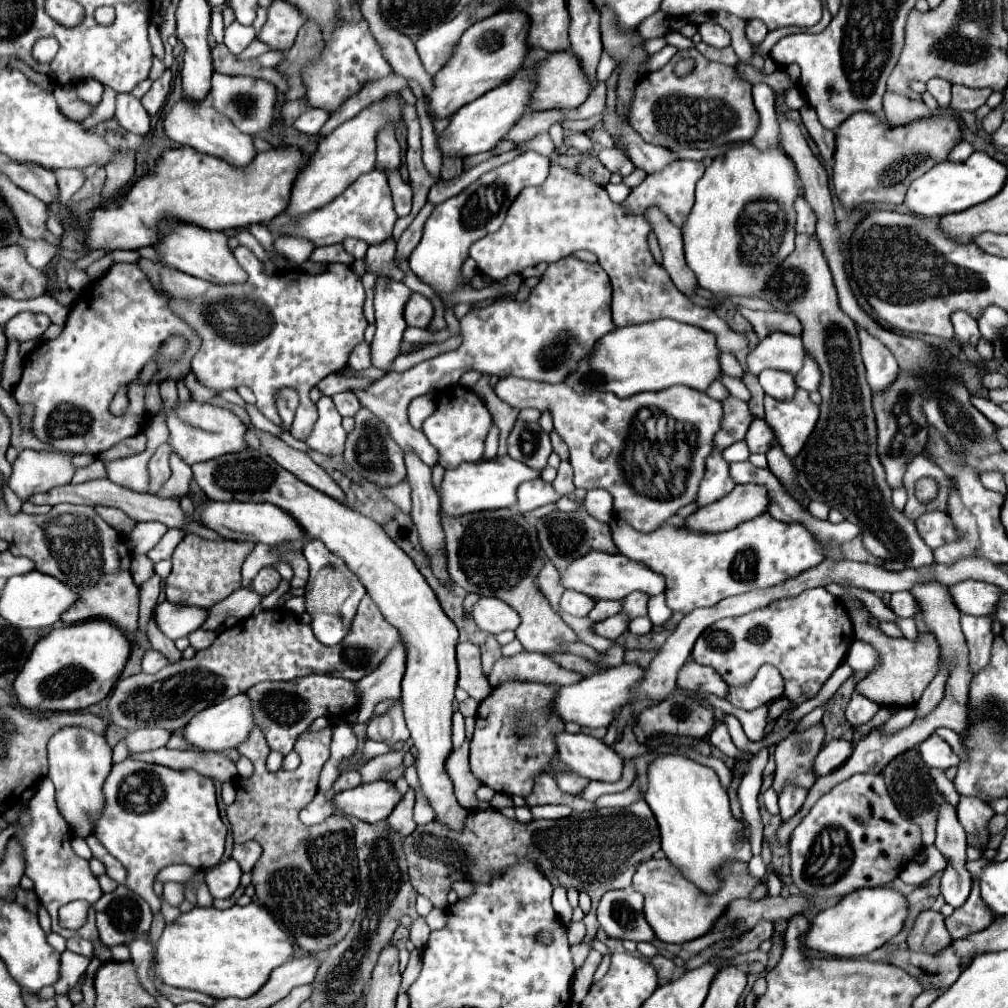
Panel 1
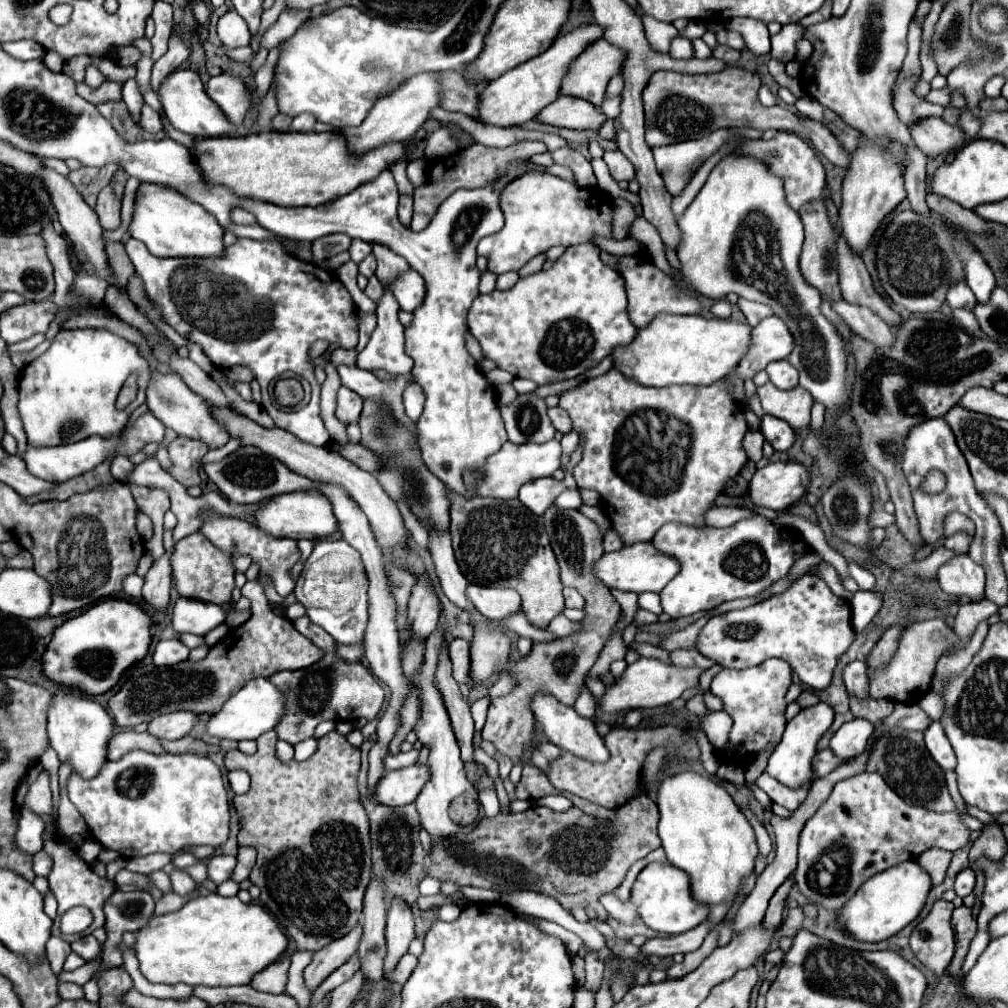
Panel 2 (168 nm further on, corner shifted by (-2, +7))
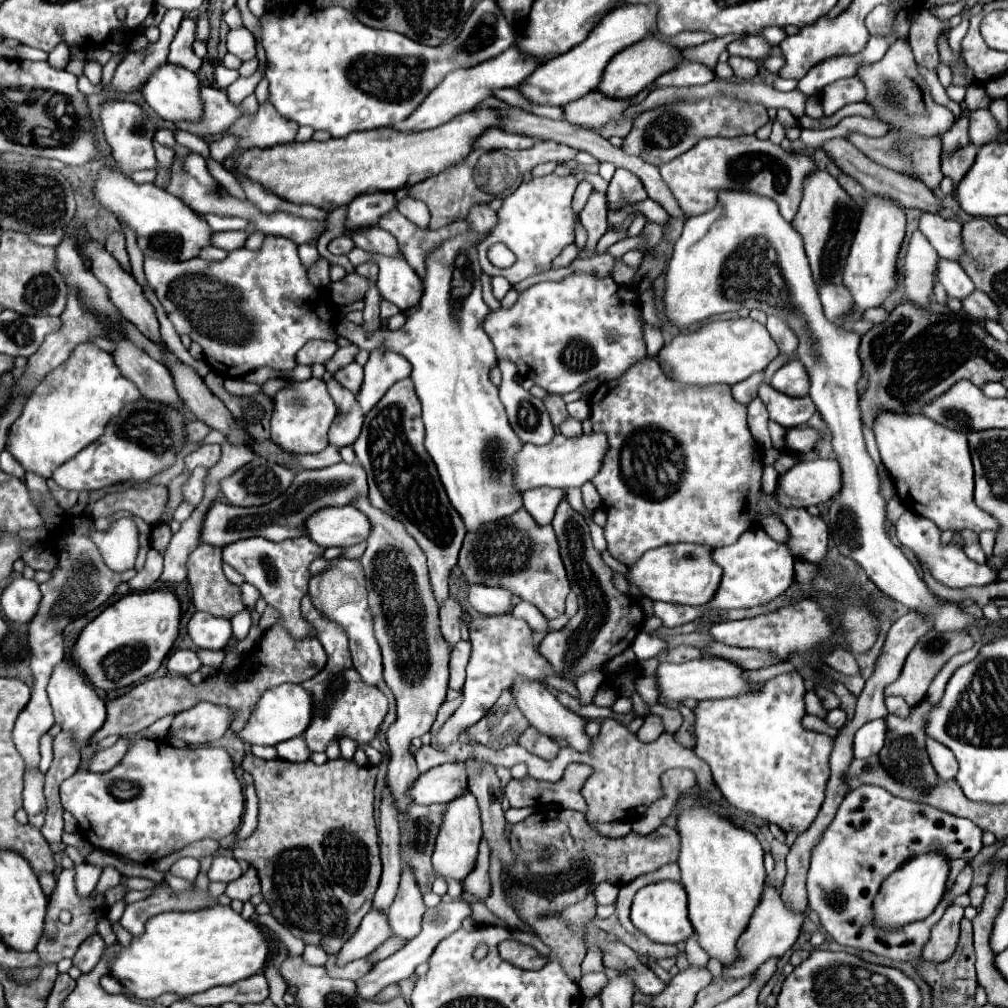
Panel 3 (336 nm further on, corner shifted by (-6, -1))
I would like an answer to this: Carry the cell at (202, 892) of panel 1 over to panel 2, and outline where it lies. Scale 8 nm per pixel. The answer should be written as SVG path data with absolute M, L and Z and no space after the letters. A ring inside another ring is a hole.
M197 862L197 864L189 866L189 868L187 868L187 874L189 874L197 884L201 884L201 882L207 878L207 866L205 866L205 862Z

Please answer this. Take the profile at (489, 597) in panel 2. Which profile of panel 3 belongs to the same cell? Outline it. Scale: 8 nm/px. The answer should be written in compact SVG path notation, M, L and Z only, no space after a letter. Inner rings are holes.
M483 584L469 586L469 604L483 616L505 616L513 610L513 594L505 588L491 588Z

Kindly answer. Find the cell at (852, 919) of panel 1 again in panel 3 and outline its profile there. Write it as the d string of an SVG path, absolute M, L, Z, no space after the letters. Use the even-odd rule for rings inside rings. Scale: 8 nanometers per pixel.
M923 854L917 858L911 858L895 870L879 888L879 894L875 896L873 910L875 910L875 926L883 930L899 930L911 922L925 920L935 906L939 904L943 892L945 892L945 882L949 874L949 864L941 854Z

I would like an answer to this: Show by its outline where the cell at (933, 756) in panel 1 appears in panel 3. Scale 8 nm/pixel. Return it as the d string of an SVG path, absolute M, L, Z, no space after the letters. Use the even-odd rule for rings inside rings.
M927 738L927 752L939 778L953 780L959 770L959 764L955 762L955 754L951 754L951 750L947 750L945 746L939 746L939 742L935 742L933 738Z

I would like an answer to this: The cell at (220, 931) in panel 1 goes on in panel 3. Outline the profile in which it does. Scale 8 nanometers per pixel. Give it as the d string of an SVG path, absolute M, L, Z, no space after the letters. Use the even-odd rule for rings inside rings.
M213 904L193 912L163 912L147 922L147 930L131 940L129 948L119 944L107 948L115 956L111 976L119 978L127 992L153 1000L165 992L191 996L213 986L229 986L265 970L273 946L261 926L245 920L231 906Z

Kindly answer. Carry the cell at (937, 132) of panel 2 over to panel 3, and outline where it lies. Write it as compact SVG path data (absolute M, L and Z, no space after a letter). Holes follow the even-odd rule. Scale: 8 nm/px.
M967 144L965 148L955 150L955 154L941 154L941 172L949 176L955 184L967 174L977 156L977 146Z

